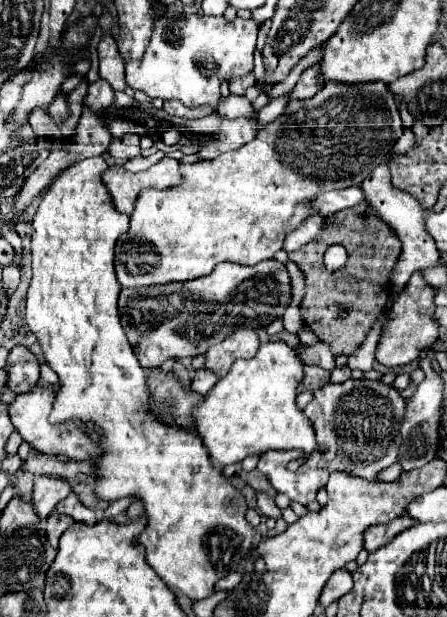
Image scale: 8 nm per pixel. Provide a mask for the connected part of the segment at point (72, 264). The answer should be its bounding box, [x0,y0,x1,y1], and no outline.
[26,156,254,600]

